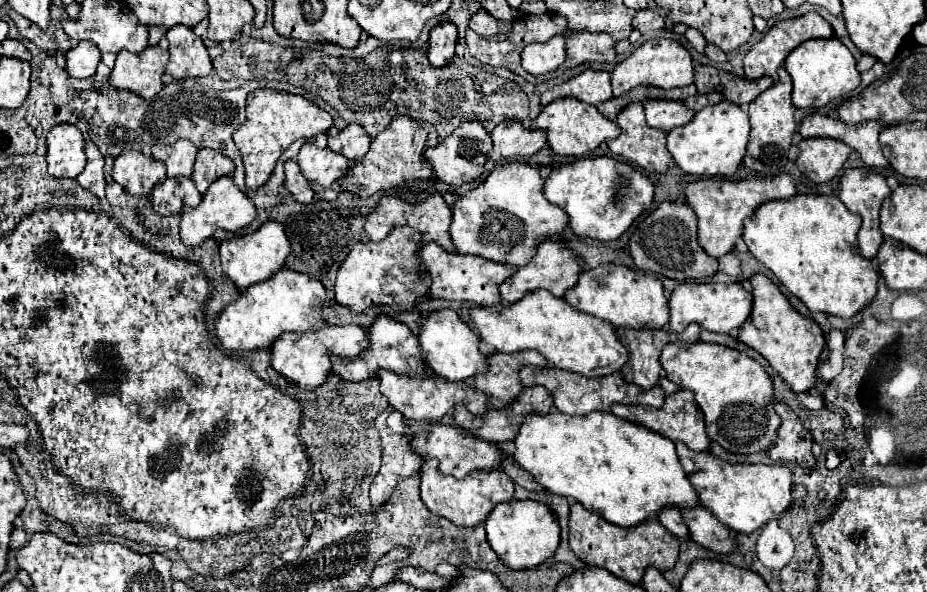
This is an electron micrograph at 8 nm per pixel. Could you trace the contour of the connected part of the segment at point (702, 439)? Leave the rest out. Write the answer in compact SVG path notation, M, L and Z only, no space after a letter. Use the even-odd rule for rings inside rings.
M680 389L672 395L666 395L664 405L660 409L642 407L642 405L618 405L618 403L614 403L614 405L610 405L610 413L618 415L618 417L630 421L630 423L644 425L650 431L656 431L662 437L668 437L672 441L684 441L692 451L706 451L710 447L710 441L708 441L708 435L706 435L706 429L704 429L704 415L698 411L692 391Z

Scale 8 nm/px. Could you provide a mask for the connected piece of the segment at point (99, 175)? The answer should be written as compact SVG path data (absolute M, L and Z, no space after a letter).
M92 143L86 145L86 155L88 155L88 163L84 167L84 171L76 177L76 181L88 189L90 193L98 195L98 197L104 197L104 187L106 187L106 181L104 181L104 173L102 173L102 167L104 167L104 157L100 155L98 147L92 147Z

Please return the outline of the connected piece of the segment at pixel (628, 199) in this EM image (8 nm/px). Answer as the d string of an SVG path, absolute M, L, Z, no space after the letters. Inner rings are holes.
M584 157L552 169L544 183L544 197L568 213L568 227L574 235L610 241L630 229L634 219L650 207L654 185L644 173L624 161L614 157Z

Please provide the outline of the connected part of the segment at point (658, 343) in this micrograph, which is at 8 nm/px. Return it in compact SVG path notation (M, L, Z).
M688 325L686 331L682 333L672 333L666 329L626 329L620 327L616 329L618 339L622 345L628 349L628 361L622 367L622 375L628 383L638 385L640 389L652 389L658 385L662 377L662 367L660 367L660 351L668 341L698 341L700 327L698 325Z

